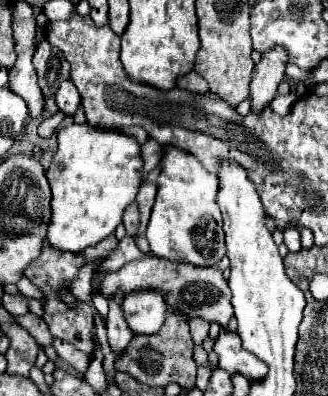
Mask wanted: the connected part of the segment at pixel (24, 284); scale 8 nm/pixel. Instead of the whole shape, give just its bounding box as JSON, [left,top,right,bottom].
[16,279,46,303]

